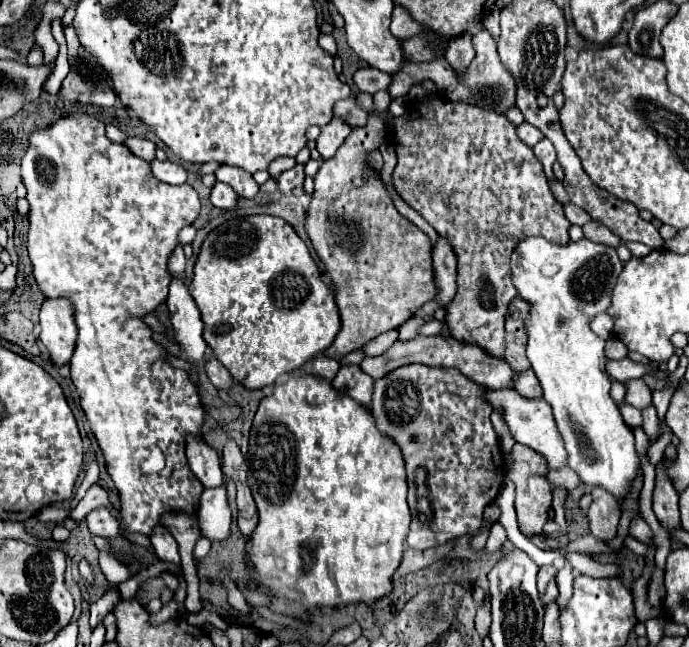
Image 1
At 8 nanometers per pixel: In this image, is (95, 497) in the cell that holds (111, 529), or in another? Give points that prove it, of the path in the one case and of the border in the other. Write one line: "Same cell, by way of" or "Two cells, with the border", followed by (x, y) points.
Two cells, with the border (85, 521), (87, 515), (91, 513), (91, 511), (107, 506), (110, 509), (110, 512), (113, 514), (113, 516), (120, 523)

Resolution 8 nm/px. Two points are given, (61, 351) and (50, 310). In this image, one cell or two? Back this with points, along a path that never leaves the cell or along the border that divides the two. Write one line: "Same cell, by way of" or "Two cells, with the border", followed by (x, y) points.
Same cell, by way of (60, 351)

